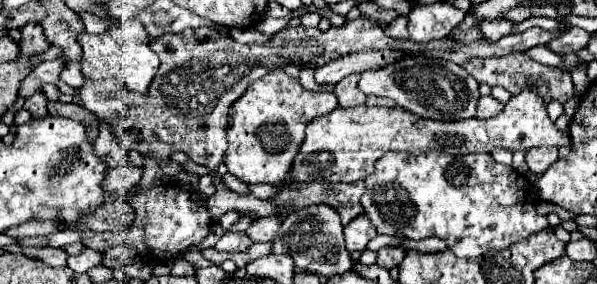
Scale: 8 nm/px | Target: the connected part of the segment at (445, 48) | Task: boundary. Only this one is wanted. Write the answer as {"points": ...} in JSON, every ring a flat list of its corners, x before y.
{"points":[[361,16,357,22,347,22,343,28,339,30,331,28,327,32,305,26,285,28,283,32,275,34,271,42,267,42,265,46,239,44,231,36,221,36,213,28,197,28,197,30,189,28,179,34,163,34,151,40,151,50,157,52,161,66,147,94,127,92,119,88,113,80,101,80,101,82,85,80,85,86,77,92,83,106,113,128,119,144,125,150,135,150,141,156,149,156,157,160,157,164,169,158,173,152,183,150,195,164,217,168,223,162,223,154,227,150,225,130,229,126,229,106,243,96,247,84,263,78,269,70,281,68,291,62,297,64,299,68,323,66,335,56,333,52,337,52,337,40,333,40,337,34,343,36,339,44,343,48,349,48,355,42,363,48,403,46,413,52,423,52,425,56,445,58,461,65,461,62,477,56,479,58,507,56,513,52,529,50,533,46,545,46,559,34,567,32,569,28,571,28,569,24,559,24,559,28,551,32,545,32,541,28,531,28,523,34,503,36,495,44,483,40,479,44,458,45,447,38,429,44,411,44,385,36,379,22,371,22,365,16]]}

